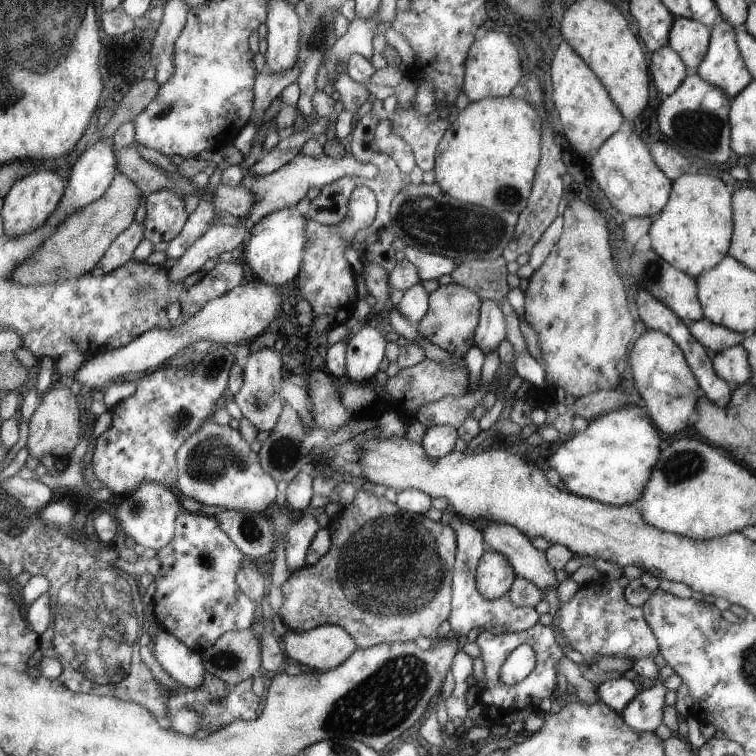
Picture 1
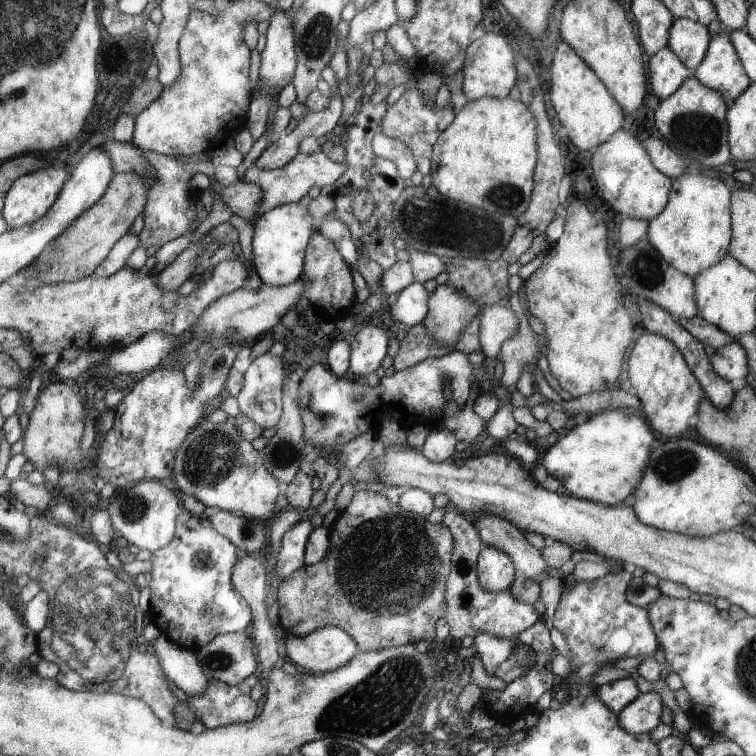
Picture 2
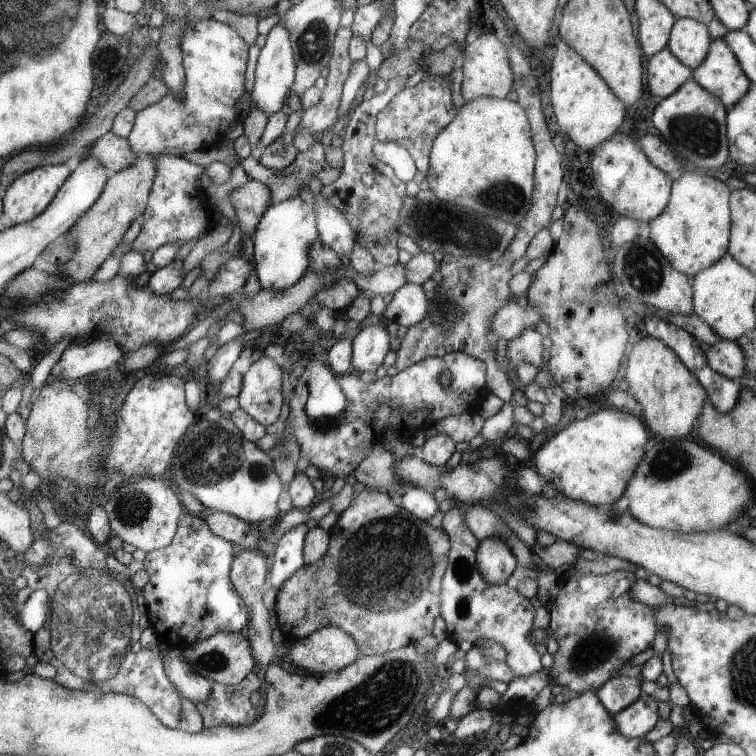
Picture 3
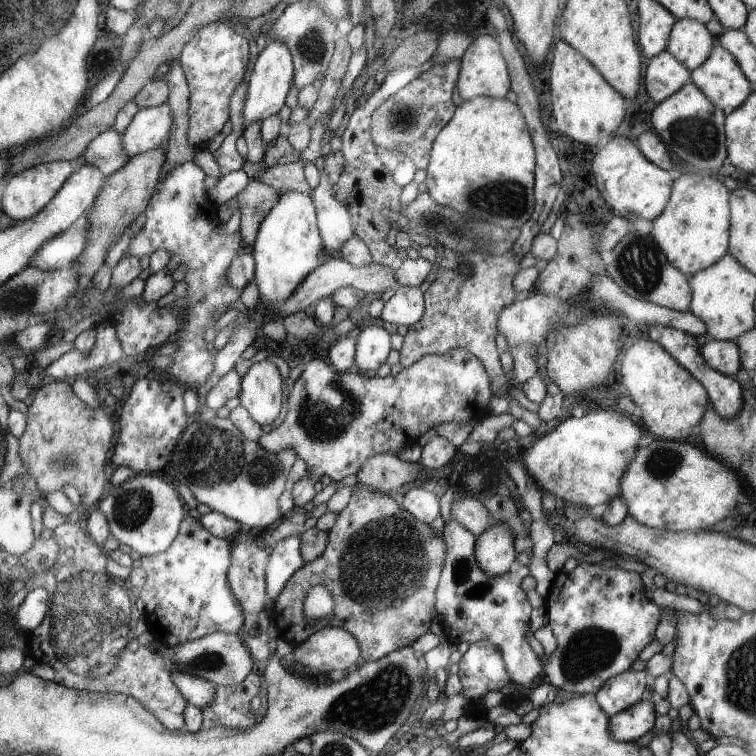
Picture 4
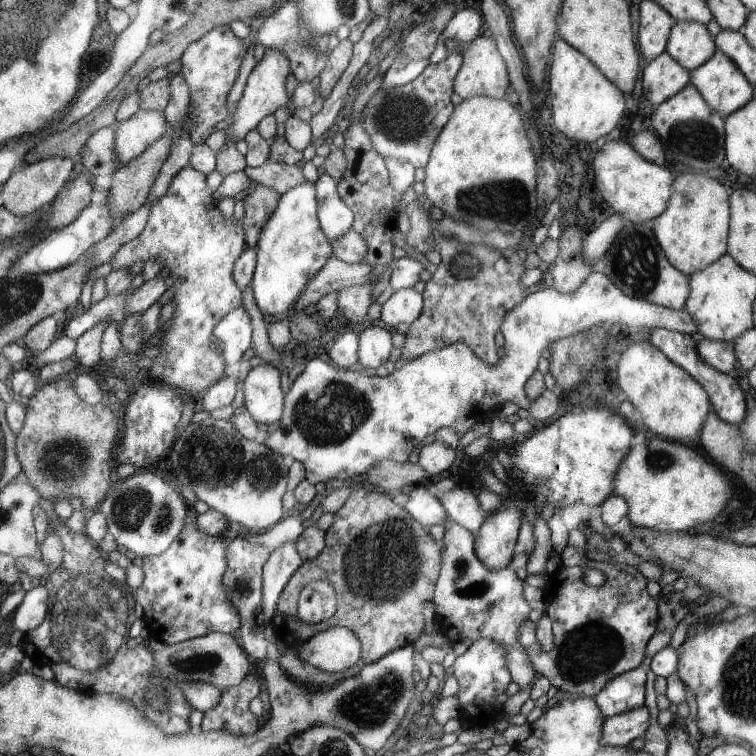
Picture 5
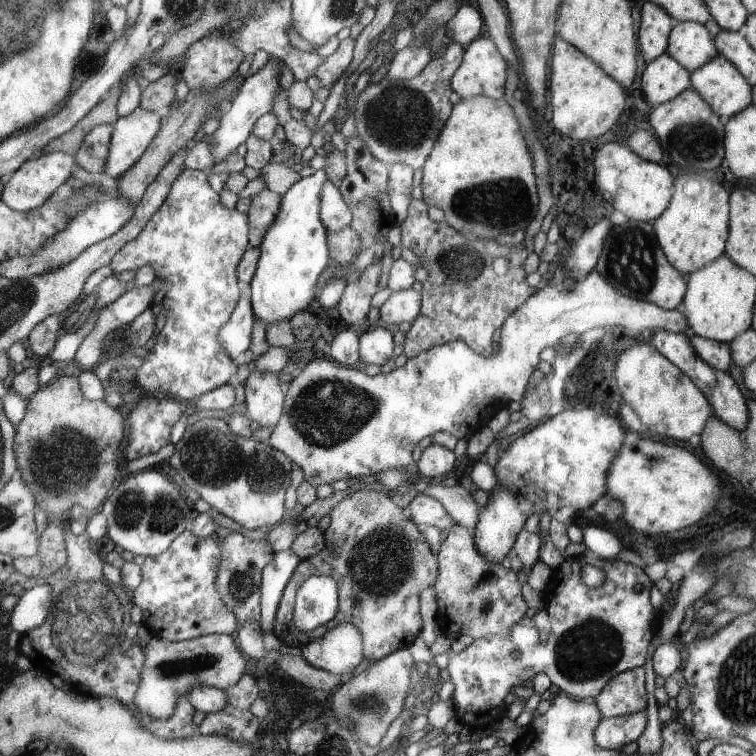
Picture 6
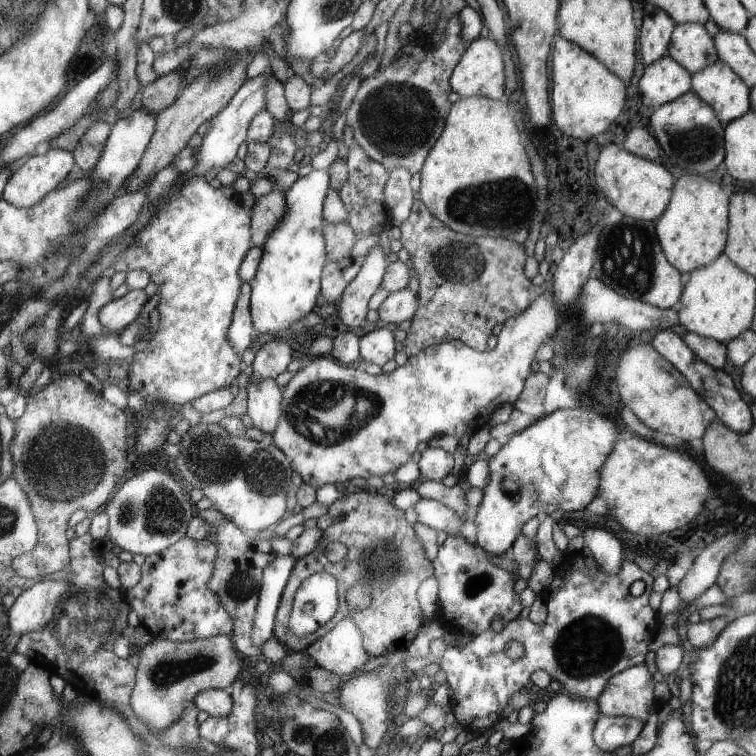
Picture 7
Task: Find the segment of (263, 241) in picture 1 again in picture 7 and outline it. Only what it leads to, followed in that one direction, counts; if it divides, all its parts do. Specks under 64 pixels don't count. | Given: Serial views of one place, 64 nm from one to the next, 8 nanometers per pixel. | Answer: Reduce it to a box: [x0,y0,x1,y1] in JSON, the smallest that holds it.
[250,169,329,335]

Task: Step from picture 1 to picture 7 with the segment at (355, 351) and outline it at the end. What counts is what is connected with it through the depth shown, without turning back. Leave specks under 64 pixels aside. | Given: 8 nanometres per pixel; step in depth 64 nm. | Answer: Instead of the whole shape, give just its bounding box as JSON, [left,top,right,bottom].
[358,324,395,366]

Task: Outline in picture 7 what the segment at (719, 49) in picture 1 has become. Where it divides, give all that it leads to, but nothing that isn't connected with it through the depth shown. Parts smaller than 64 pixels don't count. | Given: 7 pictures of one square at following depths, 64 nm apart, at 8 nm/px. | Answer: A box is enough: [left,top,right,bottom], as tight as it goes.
[690,58,749,122]

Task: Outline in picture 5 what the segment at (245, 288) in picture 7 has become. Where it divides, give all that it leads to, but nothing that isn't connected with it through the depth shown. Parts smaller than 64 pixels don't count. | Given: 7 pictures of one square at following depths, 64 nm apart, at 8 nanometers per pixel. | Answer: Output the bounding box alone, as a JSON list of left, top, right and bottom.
[212,306,252,367]

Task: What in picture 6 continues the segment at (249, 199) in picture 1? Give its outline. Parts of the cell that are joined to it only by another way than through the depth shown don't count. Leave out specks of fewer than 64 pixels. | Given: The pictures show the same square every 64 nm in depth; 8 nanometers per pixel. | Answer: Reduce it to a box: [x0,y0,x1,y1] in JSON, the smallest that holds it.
[246,188,280,248]

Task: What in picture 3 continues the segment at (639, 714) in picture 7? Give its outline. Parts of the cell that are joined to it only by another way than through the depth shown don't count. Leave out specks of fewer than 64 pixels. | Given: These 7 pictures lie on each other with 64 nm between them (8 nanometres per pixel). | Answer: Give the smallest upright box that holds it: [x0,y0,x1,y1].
[595,674,644,715]

